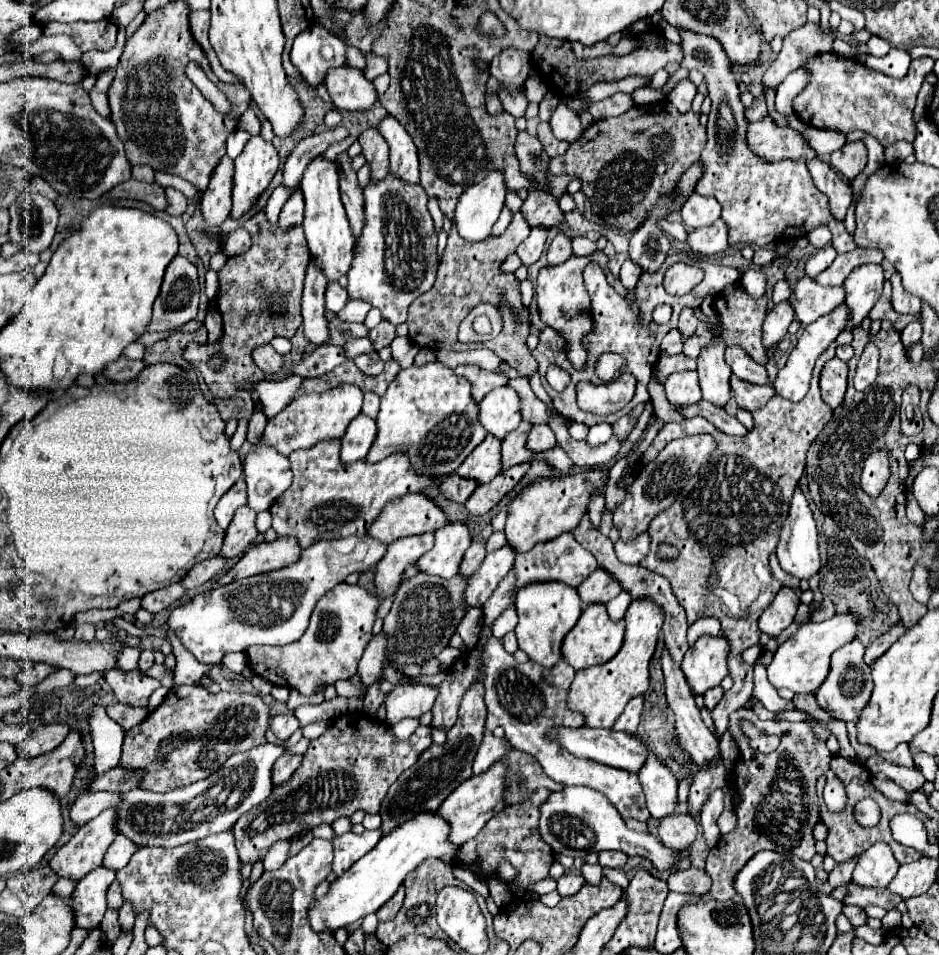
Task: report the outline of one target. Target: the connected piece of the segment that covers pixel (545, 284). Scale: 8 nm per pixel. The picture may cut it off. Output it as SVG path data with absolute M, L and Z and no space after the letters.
M596 251L592 255L586 255L586 257L576 257L572 255L570 259L566 259L564 263L560 265L554 265L554 267L544 267L540 269L538 273L538 283L536 283L536 301L538 301L538 309L540 309L540 317L546 325L554 327L556 331L560 331L566 341L568 341L568 359L574 363L576 369L582 369L584 363L586 363L586 351L584 347L580 345L580 339L592 329L592 317L590 317L590 299L586 295L586 289L582 285L582 271L584 267L590 263L590 261L596 261L606 277L608 277L608 283L620 293L620 295L628 295L628 289L620 283L620 279L612 277L610 269L608 269L608 255L604 251Z

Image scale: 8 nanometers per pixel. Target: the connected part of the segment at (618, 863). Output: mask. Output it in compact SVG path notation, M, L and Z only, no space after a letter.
M600 851L600 865L602 867L614 867L620 869L626 865L626 855L620 851Z

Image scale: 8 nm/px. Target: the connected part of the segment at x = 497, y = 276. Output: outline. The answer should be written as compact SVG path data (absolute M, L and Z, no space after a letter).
M522 211L514 213L512 223L506 227L504 235L488 239L480 243L466 243L456 235L456 223L452 219L452 229L448 233L448 245L444 249L444 255L440 259L438 267L438 279L434 287L420 297L414 299L414 303L408 309L408 337L418 345L432 351L448 349L448 351L468 351L474 349L474 345L460 345L458 343L458 328L461 322L469 314L472 307L478 303L492 303L498 305L498 311L502 315L502 331L492 341L486 341L482 347L492 349L498 357L502 357L510 367L516 367L522 377L530 377L532 371L538 369L536 359L532 357L526 337L530 335L530 309L522 305L520 297L520 281L514 277L514 273L504 273L500 265L506 261L508 255L516 251L516 247L530 235L528 221L524 221Z

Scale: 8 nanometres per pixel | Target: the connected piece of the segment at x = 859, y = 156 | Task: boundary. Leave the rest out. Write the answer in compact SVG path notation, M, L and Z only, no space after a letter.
M862 141L846 143L842 149L832 153L832 167L852 181L868 163L868 153Z

